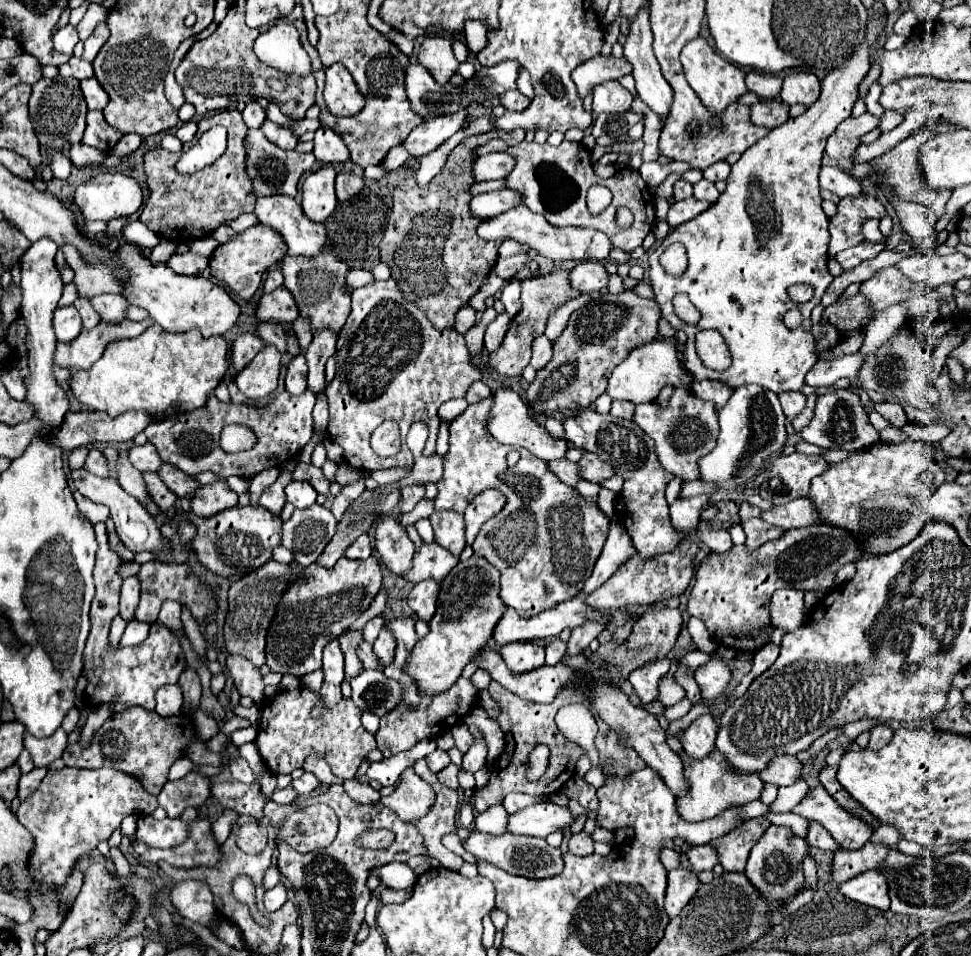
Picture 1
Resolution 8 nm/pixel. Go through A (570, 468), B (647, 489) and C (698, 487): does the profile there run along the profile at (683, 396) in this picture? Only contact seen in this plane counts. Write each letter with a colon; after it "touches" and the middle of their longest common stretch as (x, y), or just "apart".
A: apart
B: touches (654, 447)
C: touches (691, 480)

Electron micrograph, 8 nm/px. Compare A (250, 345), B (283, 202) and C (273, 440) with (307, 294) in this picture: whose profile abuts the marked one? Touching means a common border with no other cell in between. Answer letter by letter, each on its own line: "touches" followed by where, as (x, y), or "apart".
A: apart
B: touches (304, 256)
C: apart

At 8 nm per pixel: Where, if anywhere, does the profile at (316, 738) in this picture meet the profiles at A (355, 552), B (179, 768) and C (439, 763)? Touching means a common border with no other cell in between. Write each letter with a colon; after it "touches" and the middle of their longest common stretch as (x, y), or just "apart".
A: apart
B: apart
C: apart

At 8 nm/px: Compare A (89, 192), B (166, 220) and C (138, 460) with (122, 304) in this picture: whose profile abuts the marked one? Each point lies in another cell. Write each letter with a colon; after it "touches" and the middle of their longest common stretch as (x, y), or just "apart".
A: apart
B: apart
C: apart

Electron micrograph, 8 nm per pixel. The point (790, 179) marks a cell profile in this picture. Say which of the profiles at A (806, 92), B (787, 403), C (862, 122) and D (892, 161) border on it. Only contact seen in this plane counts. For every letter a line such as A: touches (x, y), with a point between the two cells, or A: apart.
A: touches (818, 97)
B: touches (788, 390)
C: touches (832, 132)
D: apart

